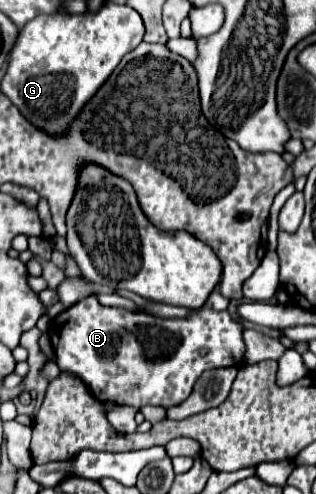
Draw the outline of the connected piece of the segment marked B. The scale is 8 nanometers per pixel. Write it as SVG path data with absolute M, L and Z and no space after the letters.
M94 294L66 308L52 320L50 342L54 346L58 368L82 378L82 382L100 402L116 400L118 404L128 404L134 408L148 404L162 408L178 406L190 396L198 376L202 376L204 370L238 364L242 366L244 354L242 326L234 322L226 310L214 312L203 308L182 320L158 320L156 316L132 314L121 307L102 306Z

